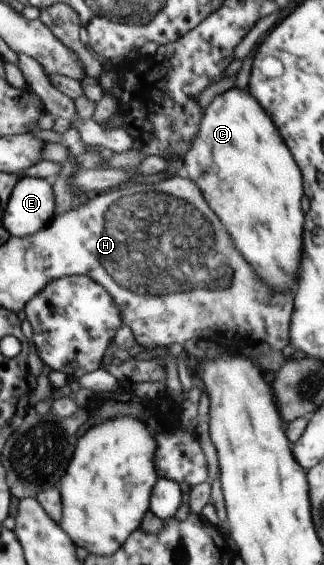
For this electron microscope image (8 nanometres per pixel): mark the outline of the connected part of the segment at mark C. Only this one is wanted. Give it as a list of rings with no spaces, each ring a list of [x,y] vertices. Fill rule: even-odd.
[[[232,88],[216,94],[212,103],[205,108],[200,129],[187,151],[184,162],[185,176],[202,189],[210,209],[222,219],[230,231],[236,249],[254,267],[257,276],[274,289],[294,292],[302,257],[302,221],[305,213],[300,207],[303,192],[303,177],[291,151],[281,138],[276,124],[247,88]]]

